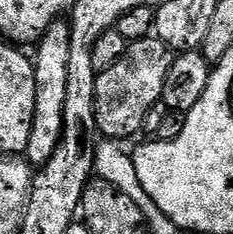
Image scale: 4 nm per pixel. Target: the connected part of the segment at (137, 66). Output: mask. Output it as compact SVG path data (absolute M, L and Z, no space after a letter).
M156 37L140 39L126 46L123 57L111 65L111 69L100 72L95 81L95 121L97 130L106 140L109 141L126 141L132 137L136 131L140 132L145 125L147 113L157 103L161 102L163 93L163 84L167 81L167 69L171 69L175 55L170 51L169 46Z

